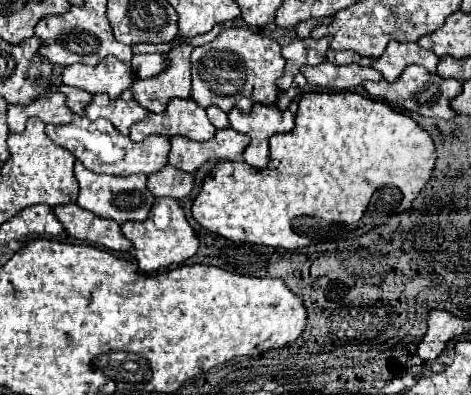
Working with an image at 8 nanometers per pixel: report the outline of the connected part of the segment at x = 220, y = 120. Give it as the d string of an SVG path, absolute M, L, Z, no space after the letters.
M209 107L207 109L207 115L209 115L209 121L217 127L217 129L223 129L223 127L229 127L229 121L227 121L227 113L221 111L219 107Z

